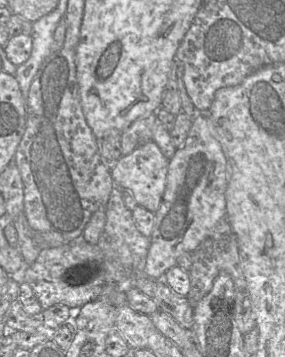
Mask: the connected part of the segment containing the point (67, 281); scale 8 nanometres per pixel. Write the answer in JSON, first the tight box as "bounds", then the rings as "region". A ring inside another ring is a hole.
{"bounds":[18,190,150,310],"region":[[[112,190],[105,213],[106,223],[96,244],[80,239],[43,249],[37,259],[25,266],[18,276],[32,288],[43,310],[57,304],[80,309],[84,304],[101,297],[105,286],[127,286],[133,275],[142,270],[150,238],[138,231],[121,191]]]}

